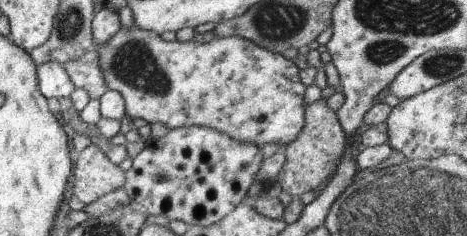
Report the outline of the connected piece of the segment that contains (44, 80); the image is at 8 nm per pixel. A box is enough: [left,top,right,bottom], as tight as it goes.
[35,62,75,99]

